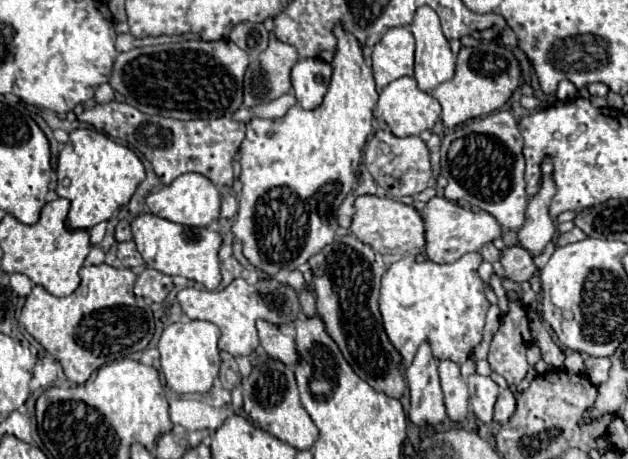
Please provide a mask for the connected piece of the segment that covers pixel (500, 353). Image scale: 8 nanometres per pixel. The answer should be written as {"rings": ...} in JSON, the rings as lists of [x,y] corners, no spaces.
{"rings":[[[522,301],[510,303],[508,315],[502,317],[500,329],[492,339],[488,351],[490,367],[500,373],[508,385],[518,385],[528,373],[526,349],[532,343],[528,319]]]}

